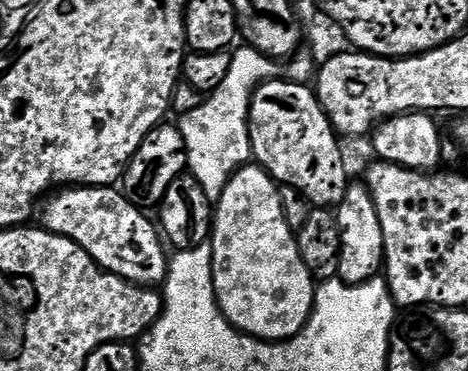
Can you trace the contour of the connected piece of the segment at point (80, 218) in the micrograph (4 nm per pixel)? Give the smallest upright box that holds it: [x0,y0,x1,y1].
[39,187,169,287]

